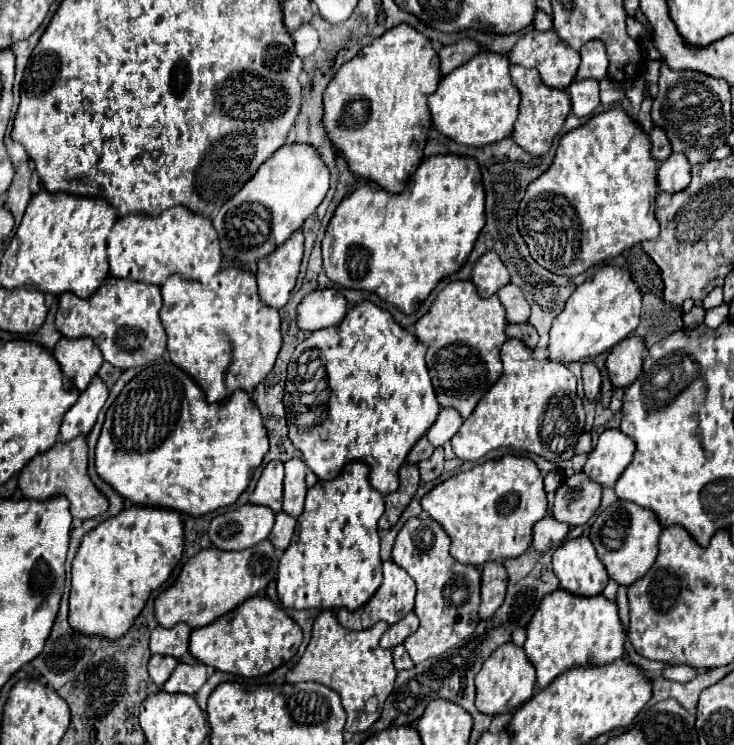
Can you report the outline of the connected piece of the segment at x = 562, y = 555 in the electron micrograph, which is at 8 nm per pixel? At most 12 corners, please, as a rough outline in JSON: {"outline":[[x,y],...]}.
{"outline":[[588,537],[564,541],[552,567],[560,589],[600,595],[608,573]]}

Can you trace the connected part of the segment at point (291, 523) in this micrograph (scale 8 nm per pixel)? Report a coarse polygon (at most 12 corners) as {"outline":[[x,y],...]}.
{"outline":[[280,511],[270,541],[284,551],[296,529],[296,519]]}

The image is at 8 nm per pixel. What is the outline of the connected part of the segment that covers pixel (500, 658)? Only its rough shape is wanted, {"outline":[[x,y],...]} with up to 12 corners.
{"outline":[[504,643],[476,675],[476,709],[514,711],[536,691],[524,649]]}

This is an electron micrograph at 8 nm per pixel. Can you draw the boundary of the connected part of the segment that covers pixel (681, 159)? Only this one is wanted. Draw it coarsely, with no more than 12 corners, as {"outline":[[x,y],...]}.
{"outline":[[672,153],[658,169],[658,189],[676,193],[690,183],[690,163]]}

